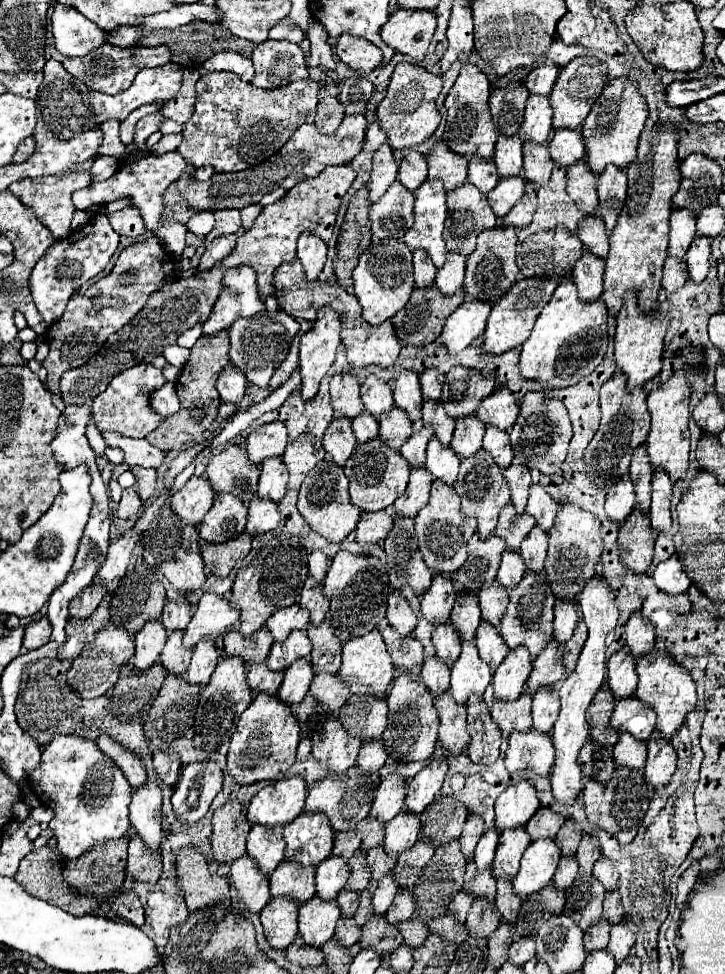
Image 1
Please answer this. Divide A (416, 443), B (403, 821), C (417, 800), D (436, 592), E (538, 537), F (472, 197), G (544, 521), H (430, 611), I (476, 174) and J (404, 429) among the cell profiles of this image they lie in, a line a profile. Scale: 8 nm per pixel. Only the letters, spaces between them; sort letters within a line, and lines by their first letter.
A
B
C
D H
E
F
G
I
J

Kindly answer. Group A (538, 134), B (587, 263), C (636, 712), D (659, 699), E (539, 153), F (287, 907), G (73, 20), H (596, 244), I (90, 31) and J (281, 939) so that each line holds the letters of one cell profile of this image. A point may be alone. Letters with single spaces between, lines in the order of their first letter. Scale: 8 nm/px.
A
B
C
D
E
F J
G I
H

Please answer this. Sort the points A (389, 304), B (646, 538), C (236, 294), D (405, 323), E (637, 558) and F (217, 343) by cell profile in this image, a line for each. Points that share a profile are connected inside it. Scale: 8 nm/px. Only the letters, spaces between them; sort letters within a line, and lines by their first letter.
A
B E
C
D
F

